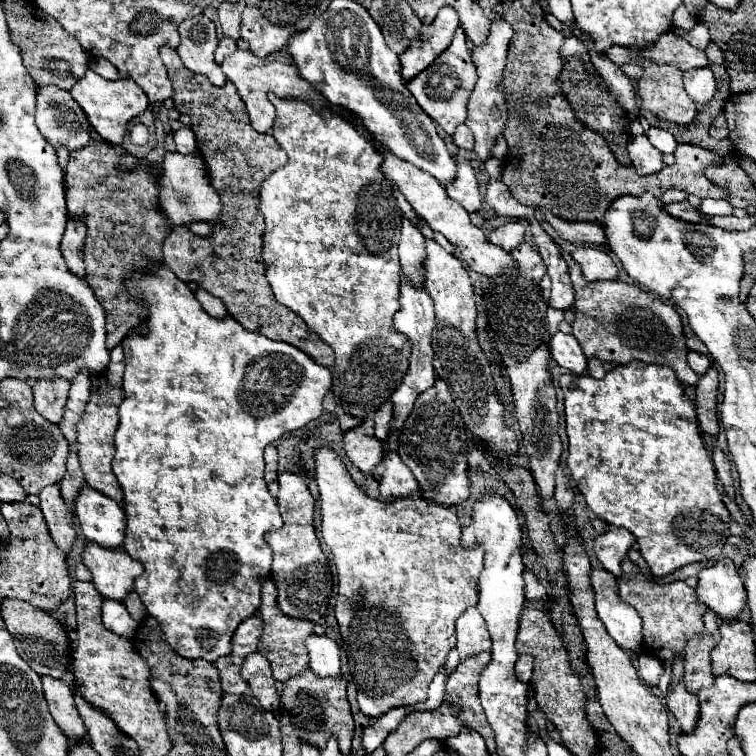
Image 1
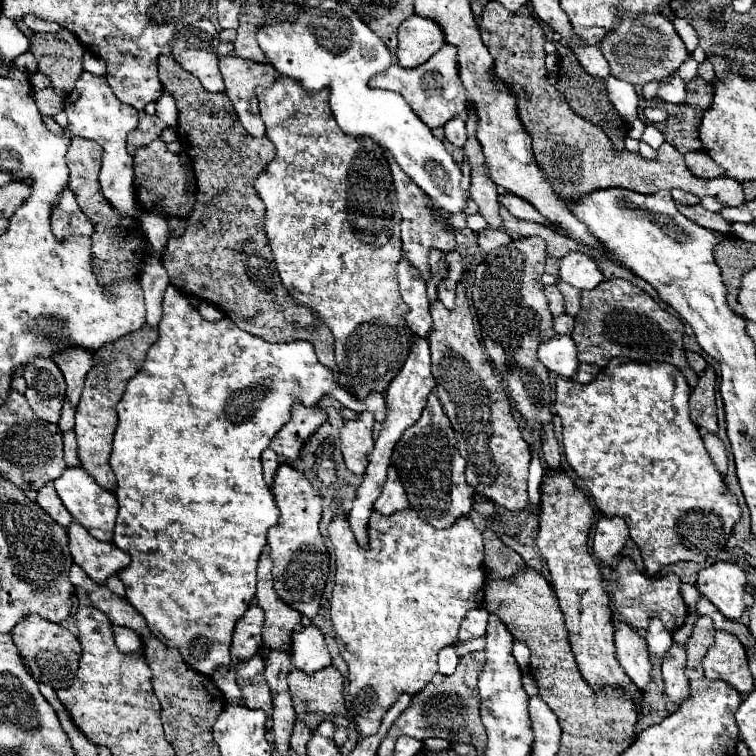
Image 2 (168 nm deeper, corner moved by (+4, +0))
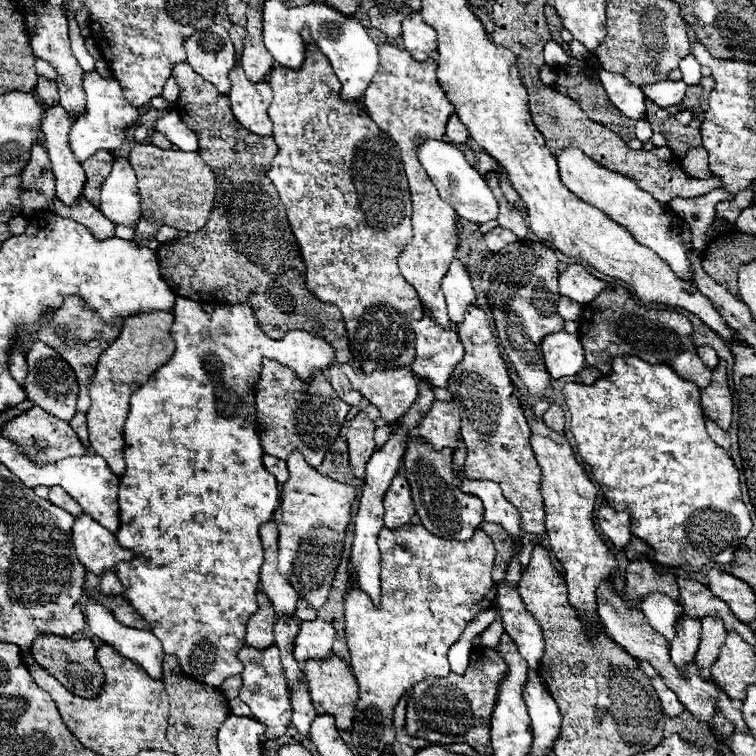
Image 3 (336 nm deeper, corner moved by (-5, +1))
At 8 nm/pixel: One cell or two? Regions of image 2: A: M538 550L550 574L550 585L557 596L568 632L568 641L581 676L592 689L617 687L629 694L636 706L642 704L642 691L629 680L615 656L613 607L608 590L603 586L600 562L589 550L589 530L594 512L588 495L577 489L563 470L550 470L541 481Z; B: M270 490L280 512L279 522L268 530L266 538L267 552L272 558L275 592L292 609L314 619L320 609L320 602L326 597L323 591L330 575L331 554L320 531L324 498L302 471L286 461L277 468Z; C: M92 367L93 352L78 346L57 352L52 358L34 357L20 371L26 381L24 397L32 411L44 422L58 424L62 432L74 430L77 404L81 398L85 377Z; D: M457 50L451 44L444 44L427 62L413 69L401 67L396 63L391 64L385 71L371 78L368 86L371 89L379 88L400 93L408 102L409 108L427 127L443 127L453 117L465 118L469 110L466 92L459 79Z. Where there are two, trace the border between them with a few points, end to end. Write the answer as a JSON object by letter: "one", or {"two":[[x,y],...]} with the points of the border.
{"A":"one","B":"one","C":{"two":[[52,358],[65,381],[65,398],[62,403],[58,423]]},"D":"one"}

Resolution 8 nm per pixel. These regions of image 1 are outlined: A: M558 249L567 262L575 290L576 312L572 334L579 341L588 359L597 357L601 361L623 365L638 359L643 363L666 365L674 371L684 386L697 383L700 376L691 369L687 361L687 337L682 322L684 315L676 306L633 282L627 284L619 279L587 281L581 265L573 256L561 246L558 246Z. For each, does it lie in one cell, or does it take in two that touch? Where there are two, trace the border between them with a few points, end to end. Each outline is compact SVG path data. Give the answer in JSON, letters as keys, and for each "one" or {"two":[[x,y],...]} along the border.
{"A":"one"}

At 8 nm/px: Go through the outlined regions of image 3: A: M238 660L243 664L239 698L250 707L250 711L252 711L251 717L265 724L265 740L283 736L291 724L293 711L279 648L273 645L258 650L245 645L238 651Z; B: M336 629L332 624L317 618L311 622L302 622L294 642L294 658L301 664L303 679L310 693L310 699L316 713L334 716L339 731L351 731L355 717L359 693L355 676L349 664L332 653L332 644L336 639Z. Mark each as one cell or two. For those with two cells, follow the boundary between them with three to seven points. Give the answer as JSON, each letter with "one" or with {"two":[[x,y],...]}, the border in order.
{"A":"one","B":{"two":[[333,655],[326,659],[308,659],[301,664]]}}

